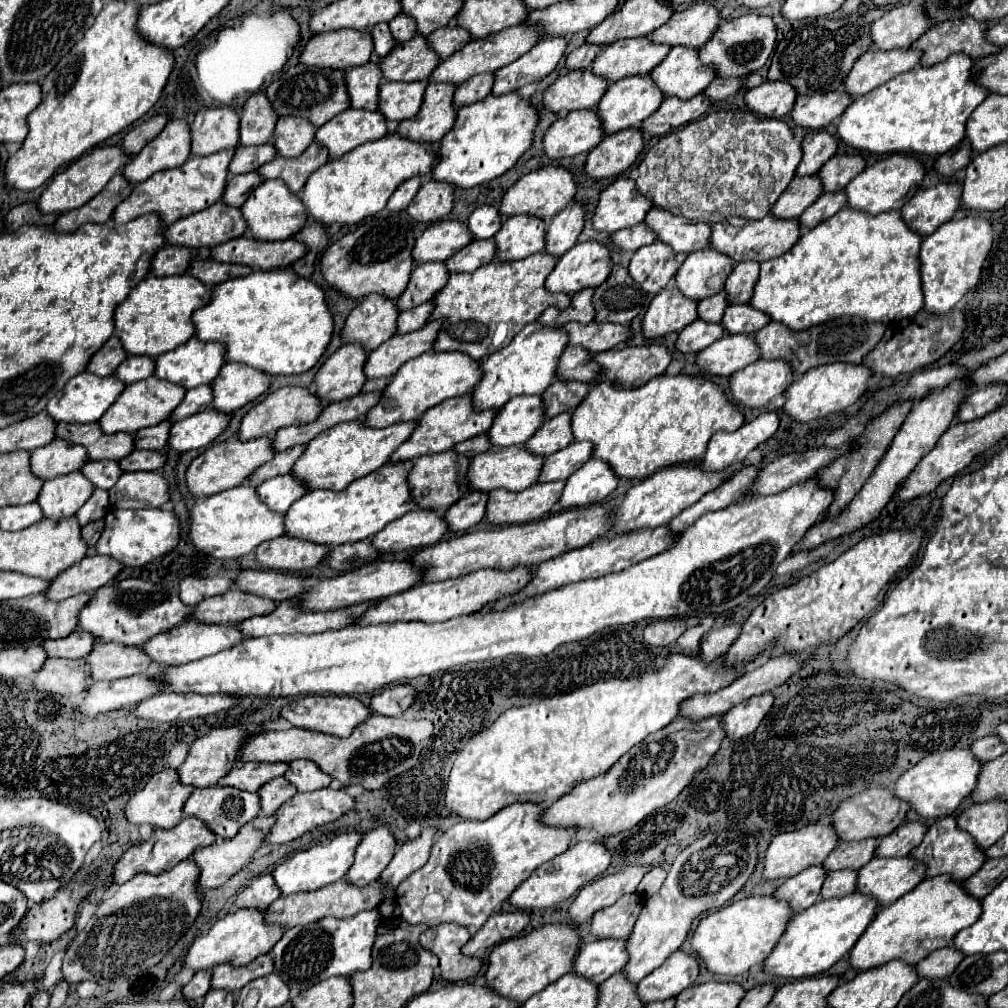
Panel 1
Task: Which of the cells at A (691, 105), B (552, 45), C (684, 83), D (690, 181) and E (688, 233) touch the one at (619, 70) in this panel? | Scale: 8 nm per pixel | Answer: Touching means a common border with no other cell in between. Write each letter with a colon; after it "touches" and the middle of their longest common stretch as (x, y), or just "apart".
A: apart
B: apart
C: touches (661, 62)
D: apart
E: apart

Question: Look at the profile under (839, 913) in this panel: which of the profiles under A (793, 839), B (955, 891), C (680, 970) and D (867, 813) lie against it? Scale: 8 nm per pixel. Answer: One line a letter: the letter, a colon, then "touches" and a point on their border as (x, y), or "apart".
A: apart
B: touches (864, 931)
C: apart
D: apart

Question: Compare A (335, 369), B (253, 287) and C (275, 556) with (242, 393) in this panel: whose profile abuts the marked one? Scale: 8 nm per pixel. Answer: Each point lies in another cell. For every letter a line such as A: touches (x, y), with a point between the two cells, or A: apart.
A: apart
B: touches (252, 367)
C: apart

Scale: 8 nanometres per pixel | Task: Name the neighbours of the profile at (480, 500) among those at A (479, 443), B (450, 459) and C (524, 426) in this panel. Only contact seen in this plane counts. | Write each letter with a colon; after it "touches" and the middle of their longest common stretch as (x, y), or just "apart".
A: apart
B: touches (456, 501)
C: apart

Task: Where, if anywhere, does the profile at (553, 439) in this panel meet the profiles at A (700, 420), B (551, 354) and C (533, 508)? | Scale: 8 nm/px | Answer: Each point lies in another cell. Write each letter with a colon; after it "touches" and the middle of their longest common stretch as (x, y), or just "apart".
A: touches (571, 426)
B: apart
C: apart

